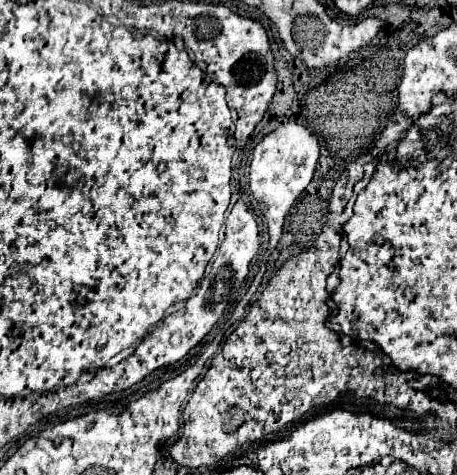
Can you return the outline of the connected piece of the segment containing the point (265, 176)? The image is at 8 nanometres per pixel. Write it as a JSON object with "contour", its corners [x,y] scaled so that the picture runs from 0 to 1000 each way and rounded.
{"contour":[[[632,257],[584,282],[554,316],[554,341],[545,349],[545,387],[558,421],[567,425],[567,442],[584,459],[586,520],[602,522],[615,493],[619,493],[619,472],[624,459],[641,434],[641,425],[667,404],[676,392],[689,349],[698,333],[698,299],[694,291],[659,261]]]}

